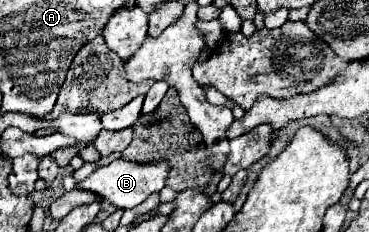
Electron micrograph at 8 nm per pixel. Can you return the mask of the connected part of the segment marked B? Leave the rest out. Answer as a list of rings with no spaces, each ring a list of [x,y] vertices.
[[[119,159],[119,161],[113,161],[107,167],[101,167],[95,173],[91,173],[85,181],[77,183],[77,187],[101,195],[107,203],[111,203],[111,205],[115,205],[119,209],[129,209],[129,207],[135,207],[135,205],[143,203],[151,193],[161,191],[165,187],[167,173],[169,173],[169,165],[167,163],[139,165],[139,163],[131,163],[131,161]]]

